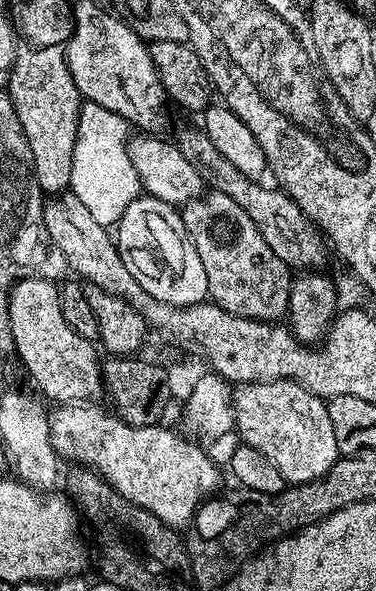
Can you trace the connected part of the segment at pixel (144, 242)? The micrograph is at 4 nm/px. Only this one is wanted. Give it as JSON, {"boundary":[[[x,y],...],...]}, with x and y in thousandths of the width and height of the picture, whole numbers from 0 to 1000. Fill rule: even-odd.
{"boundary":[[[407,333],[356,337],[309,379],[309,409],[340,462],[351,462],[372,489],[415,503],[415,509],[508,519],[551,504],[553,469],[543,462],[543,442],[532,442],[532,428],[521,428],[521,413],[465,345]]]}

